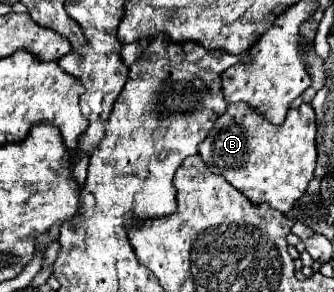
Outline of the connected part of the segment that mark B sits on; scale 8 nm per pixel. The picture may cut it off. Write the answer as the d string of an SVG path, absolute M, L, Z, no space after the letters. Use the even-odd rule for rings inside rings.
M246 104L228 106L226 112L218 118L208 136L200 142L198 154L212 174L224 176L236 190L240 190L252 204L270 204L282 214L294 208L294 202L306 192L308 182L314 178L316 164L316 116L310 104L302 104L298 110L290 110L282 126L274 126Z

